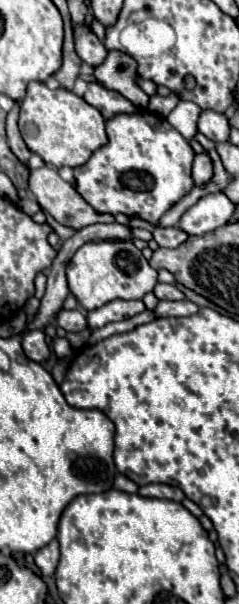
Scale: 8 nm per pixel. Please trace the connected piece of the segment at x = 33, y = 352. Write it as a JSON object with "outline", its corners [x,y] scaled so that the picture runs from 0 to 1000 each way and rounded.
{"outline":[[[134,546],[117,553],[92,556],[92,573],[100,573],[100,583],[126,596],[142,599],[176,599],[209,589],[209,576],[192,570],[192,556],[176,546]]]}

